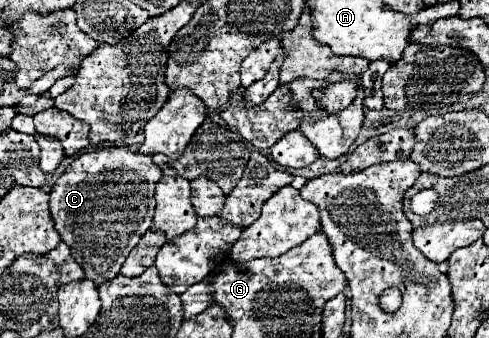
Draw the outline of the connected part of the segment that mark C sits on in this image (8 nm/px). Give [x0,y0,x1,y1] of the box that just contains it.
[50,148,162,286]

